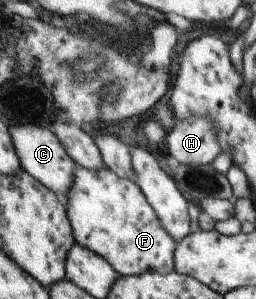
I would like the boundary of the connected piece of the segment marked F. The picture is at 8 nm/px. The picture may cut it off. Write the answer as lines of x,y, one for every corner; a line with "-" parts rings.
78,165
74,186
68,192
65,201
77,242
110,261
120,276
144,274
149,270
165,274
173,270
173,256
177,247
174,237
163,228
158,212
151,206
150,200
147,200
143,189
132,178
119,176
118,172
106,165
93,170

